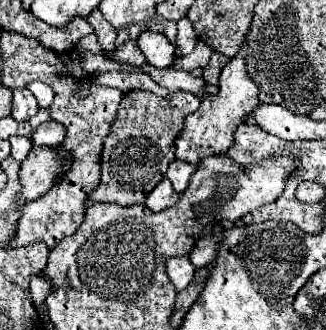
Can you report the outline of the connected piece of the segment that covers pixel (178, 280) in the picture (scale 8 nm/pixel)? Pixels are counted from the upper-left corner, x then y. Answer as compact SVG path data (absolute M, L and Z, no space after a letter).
M170 258L168 264L166 264L166 272L168 272L168 278L172 280L172 284L176 286L176 290L184 290L192 278L194 278L194 264L188 260L188 258Z

